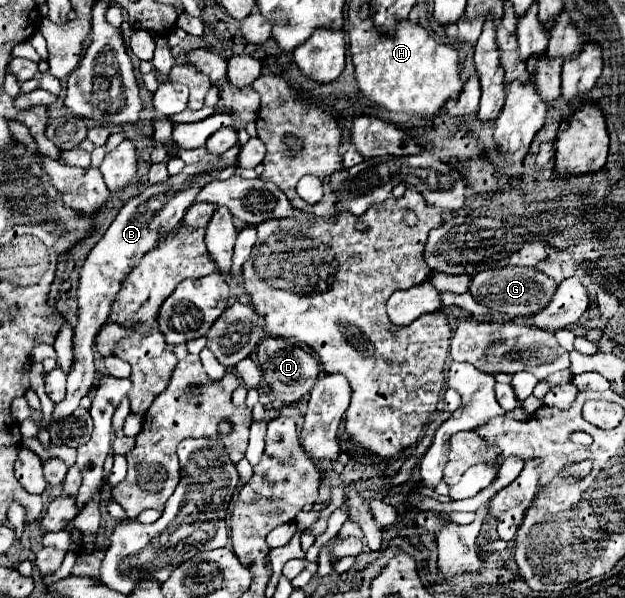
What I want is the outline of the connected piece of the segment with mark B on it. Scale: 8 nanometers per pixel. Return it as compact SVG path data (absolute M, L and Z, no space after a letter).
M241 145L231 147L223 155L211 155L207 153L199 163L185 165L183 171L177 175L169 175L165 183L149 185L141 195L129 199L107 233L101 237L101 241L95 245L95 249L89 253L83 269L81 269L81 279L79 279L79 289L77 289L77 303L79 303L79 323L75 327L75 363L73 363L73 373L67 374L67 395L61 403L55 405L53 411L53 421L63 419L71 415L77 407L79 401L89 395L93 387L97 387L99 381L99 371L95 367L95 357L93 357L93 341L97 333L101 331L103 323L109 317L109 307L111 301L115 299L125 275L137 265L137 259L145 255L145 251L153 249L153 243L157 243L157 235L161 231L169 231L169 227L177 227L181 223L185 211L195 203L197 193L211 181L215 179L229 179L235 175L235 169L239 165L239 151Z

